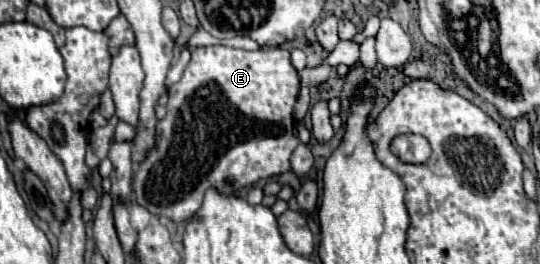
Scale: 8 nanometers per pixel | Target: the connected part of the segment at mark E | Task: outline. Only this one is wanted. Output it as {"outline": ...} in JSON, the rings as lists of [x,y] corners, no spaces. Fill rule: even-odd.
{"outline":[[[227,45],[193,49],[181,81],[169,89],[167,115],[157,121],[155,153],[151,149],[145,161],[133,171],[137,203],[157,217],[163,215],[181,223],[199,211],[203,195],[211,187],[223,195],[231,195],[261,179],[289,171],[291,153],[299,145],[299,139],[293,135],[293,105],[297,93],[299,73],[291,65],[289,51],[285,49],[263,47],[259,51],[243,51]]]}

